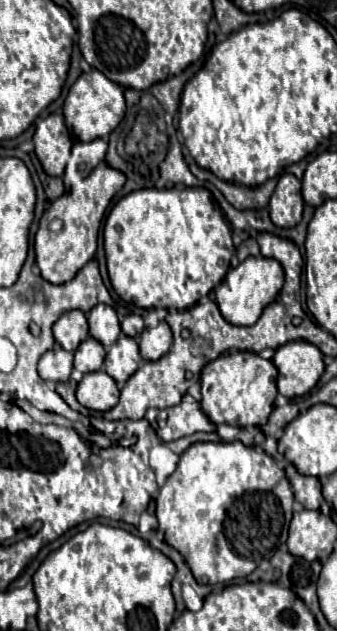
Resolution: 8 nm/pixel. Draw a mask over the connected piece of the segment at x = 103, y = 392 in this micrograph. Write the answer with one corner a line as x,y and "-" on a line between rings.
94,371
84,375
82,383
78,385
76,397
86,409
104,413
118,403
120,389
116,381
110,375
106,375
106,371

